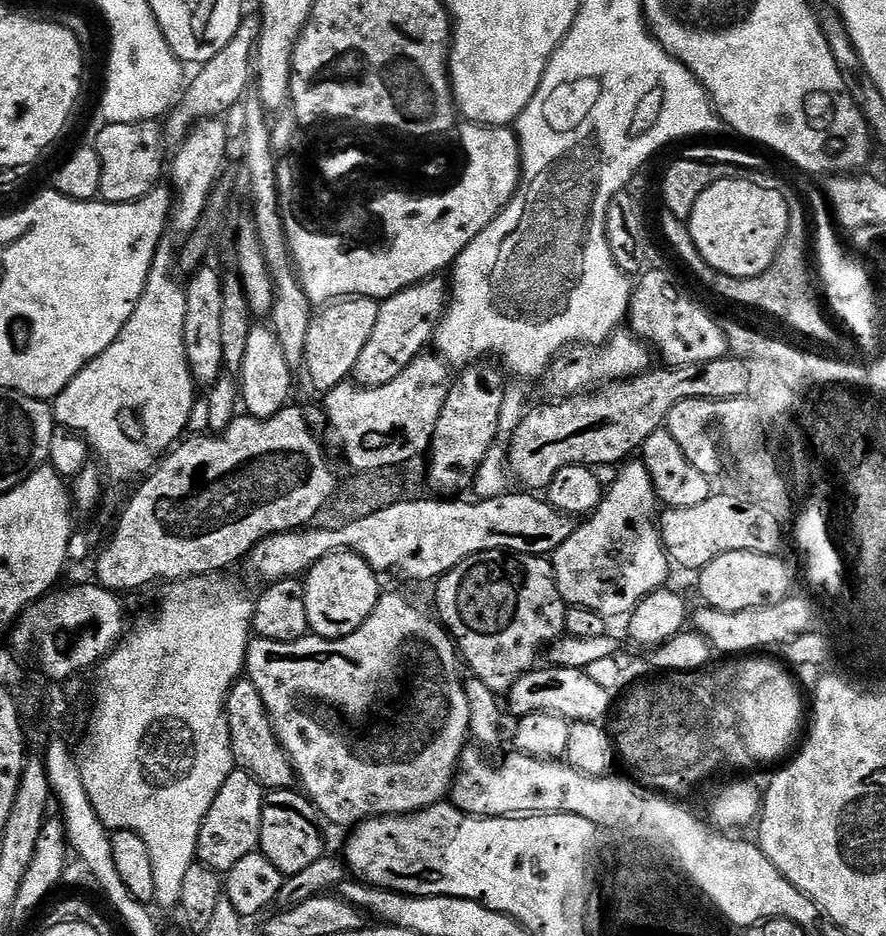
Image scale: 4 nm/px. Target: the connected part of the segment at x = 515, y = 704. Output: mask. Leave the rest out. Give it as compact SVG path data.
M537 666L525 676L520 676L518 682L514 682L514 686L506 694L506 708L507 711L509 708L516 718L535 712L545 712L558 714L569 722L595 724L603 721L603 716L608 711L613 711L614 696L613 693L602 690L602 686L598 686L598 682L594 682L594 678L590 678L585 670Z

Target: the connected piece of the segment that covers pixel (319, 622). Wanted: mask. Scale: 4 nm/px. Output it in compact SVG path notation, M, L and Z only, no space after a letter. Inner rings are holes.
M335 552L319 560L306 573L306 618L311 635L327 640L337 640L346 634L354 634L380 601L381 577L368 563L352 552Z

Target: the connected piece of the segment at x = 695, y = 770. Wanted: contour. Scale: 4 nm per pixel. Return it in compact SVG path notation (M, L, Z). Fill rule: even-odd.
M763 655L728 658L725 664L717 663L699 672L664 674L659 677L661 680L648 680L632 693L629 691L621 704L619 701L616 725L611 725L610 735L617 757L622 764L624 760L626 767L633 768L631 779L643 788L651 788L669 798L684 798L680 796L723 768L733 768L736 774L740 774L743 768L760 768L775 760L783 761L788 747L796 740L800 715L803 712L805 715L806 708L800 705L800 692L792 681L792 672L783 663L775 664L760 656Z

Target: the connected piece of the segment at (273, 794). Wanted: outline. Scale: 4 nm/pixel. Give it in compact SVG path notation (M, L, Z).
M272 790L264 797L259 851L285 878L314 866L326 854L322 817L316 805L300 790Z

